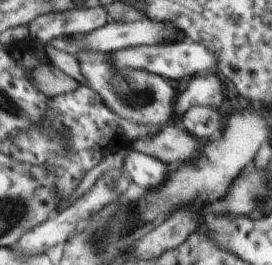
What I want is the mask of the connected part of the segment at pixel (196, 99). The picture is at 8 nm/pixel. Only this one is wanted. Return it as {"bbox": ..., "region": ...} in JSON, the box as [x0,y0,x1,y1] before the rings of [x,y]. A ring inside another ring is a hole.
{"bbox":[174,73,224,117],"region":[[[217,73],[192,76],[186,83],[186,89],[178,94],[176,110],[174,110],[175,117],[181,117],[192,105],[216,109],[222,103],[220,85],[224,85],[224,79],[220,77],[218,81],[218,77],[220,75]]]}

